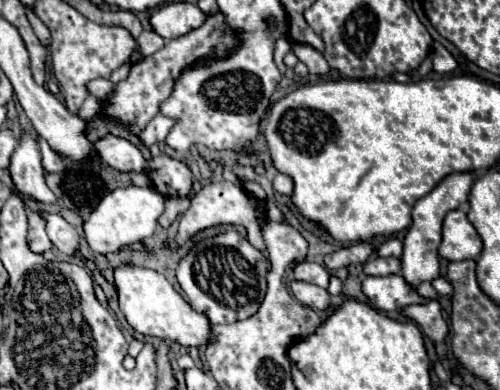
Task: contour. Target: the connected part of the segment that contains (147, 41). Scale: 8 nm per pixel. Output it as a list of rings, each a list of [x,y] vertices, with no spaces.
[[[142,32],[138,36],[138,46],[140,46],[140,54],[144,56],[152,56],[154,52],[158,52],[164,46],[164,38],[158,36],[156,32]]]

